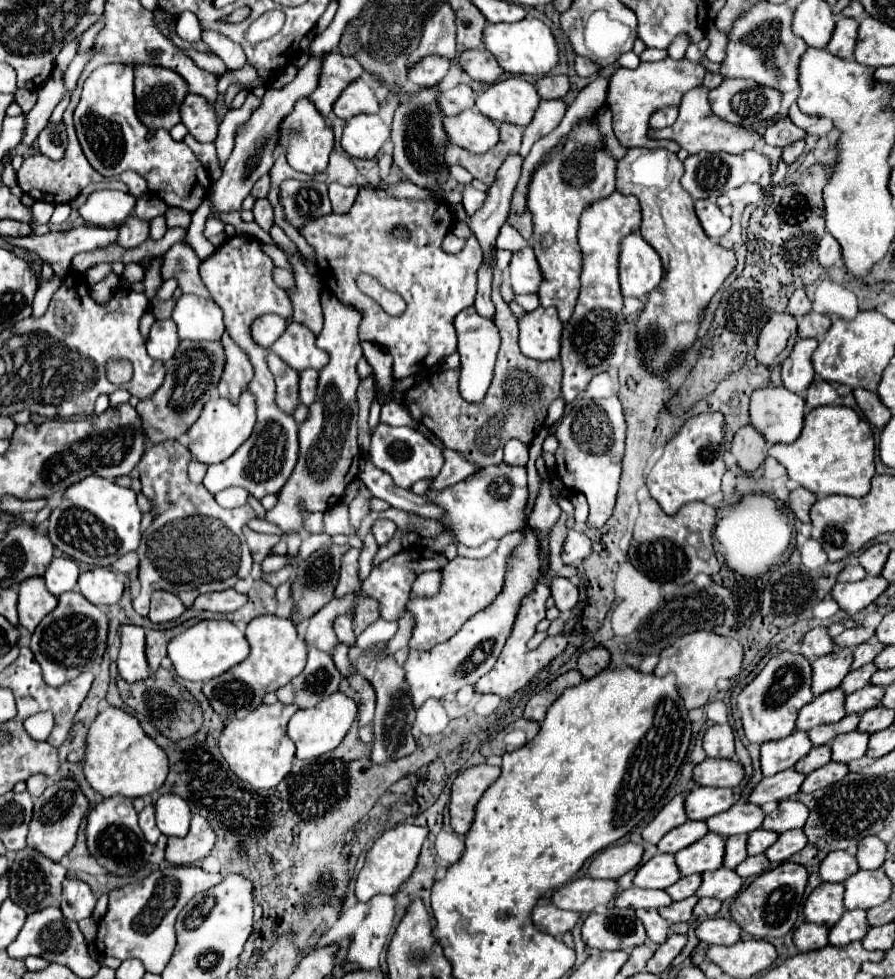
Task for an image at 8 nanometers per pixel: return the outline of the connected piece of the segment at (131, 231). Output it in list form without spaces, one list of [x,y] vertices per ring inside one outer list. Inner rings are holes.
[[[129,217],[121,227],[119,227],[119,247],[123,249],[133,249],[139,247],[149,233],[149,221],[141,221],[137,217]]]

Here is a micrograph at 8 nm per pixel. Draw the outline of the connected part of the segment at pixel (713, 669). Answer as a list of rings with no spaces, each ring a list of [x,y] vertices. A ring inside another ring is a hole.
[[[693,631],[679,637],[671,647],[661,653],[661,661],[655,669],[657,675],[673,671],[677,675],[677,687],[687,709],[703,707],[709,701],[711,691],[719,679],[731,679],[739,673],[743,663],[743,647],[737,639],[717,635],[713,631]]]

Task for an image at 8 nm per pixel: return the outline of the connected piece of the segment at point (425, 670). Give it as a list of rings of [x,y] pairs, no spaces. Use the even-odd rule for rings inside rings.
[[[525,523],[523,529],[523,541],[511,557],[507,559],[507,573],[505,573],[505,585],[499,597],[491,603],[491,607],[485,607],[483,611],[475,613],[449,641],[439,643],[431,651],[411,651],[407,663],[403,665],[407,671],[407,683],[411,685],[413,705],[419,709],[423,701],[429,697],[445,699],[447,695],[459,691],[465,685],[477,683],[491,667],[495,665],[507,637],[513,631],[515,617],[519,613],[523,597],[527,597],[535,585],[543,581],[543,569],[549,565],[549,557],[545,555],[539,537],[531,529],[529,523]]]

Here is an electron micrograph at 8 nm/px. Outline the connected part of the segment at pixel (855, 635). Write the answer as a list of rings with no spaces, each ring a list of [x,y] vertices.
[[[853,627],[853,629],[845,629],[841,635],[837,635],[833,639],[833,643],[839,645],[839,647],[855,649],[861,643],[867,643],[873,635],[875,635],[875,629],[873,627]]]

